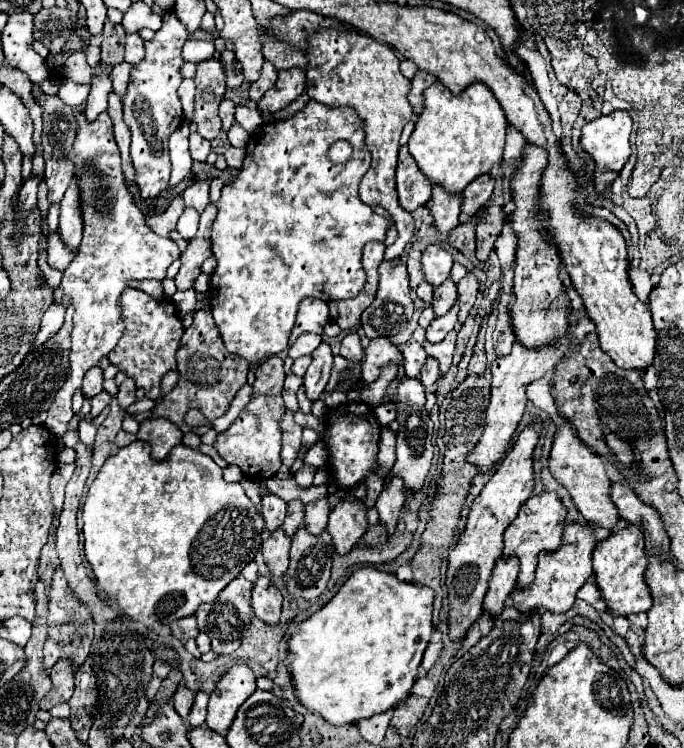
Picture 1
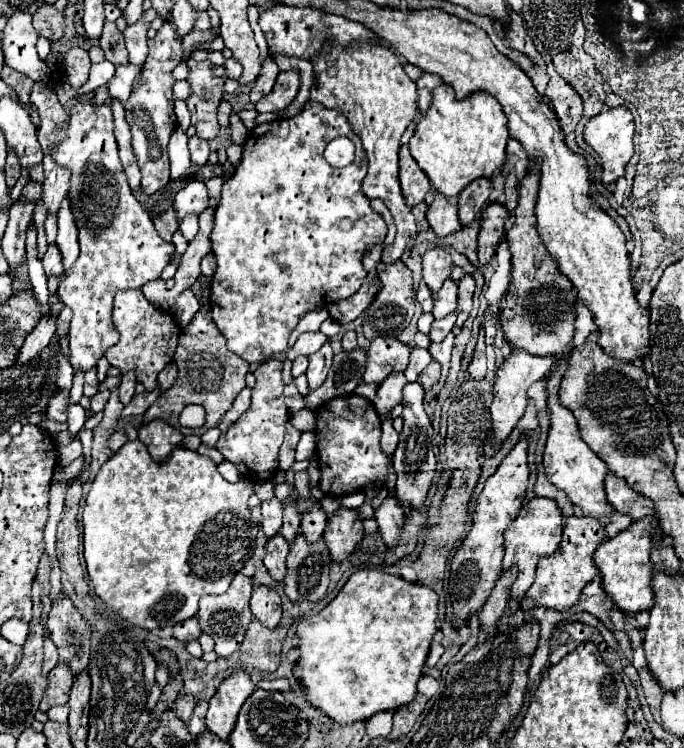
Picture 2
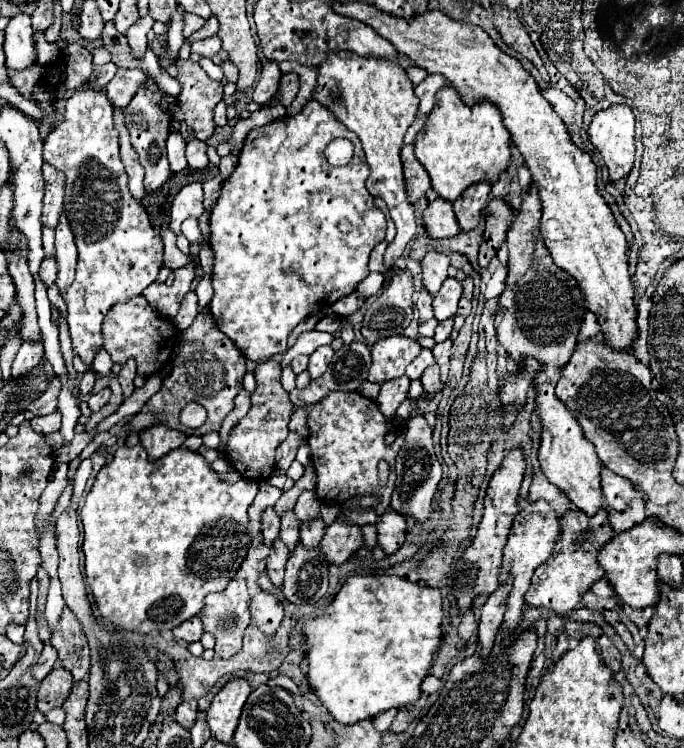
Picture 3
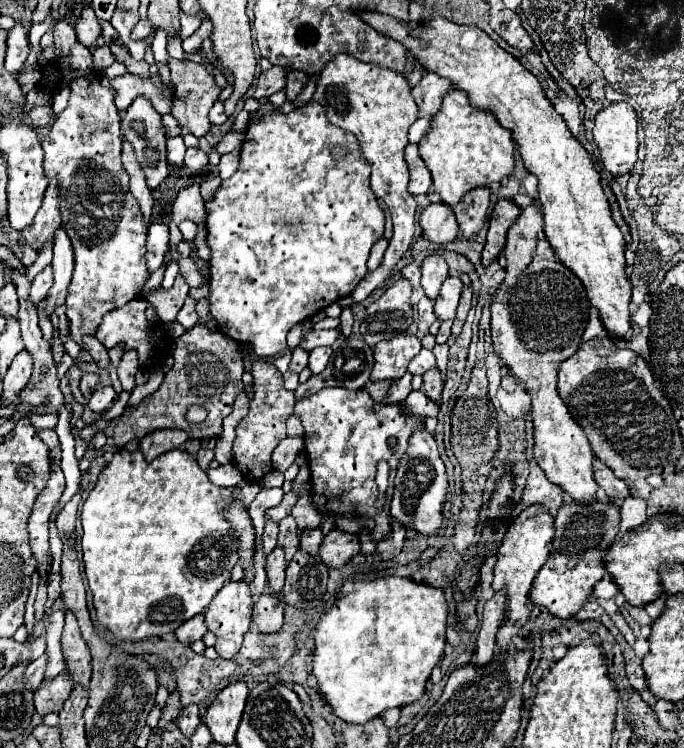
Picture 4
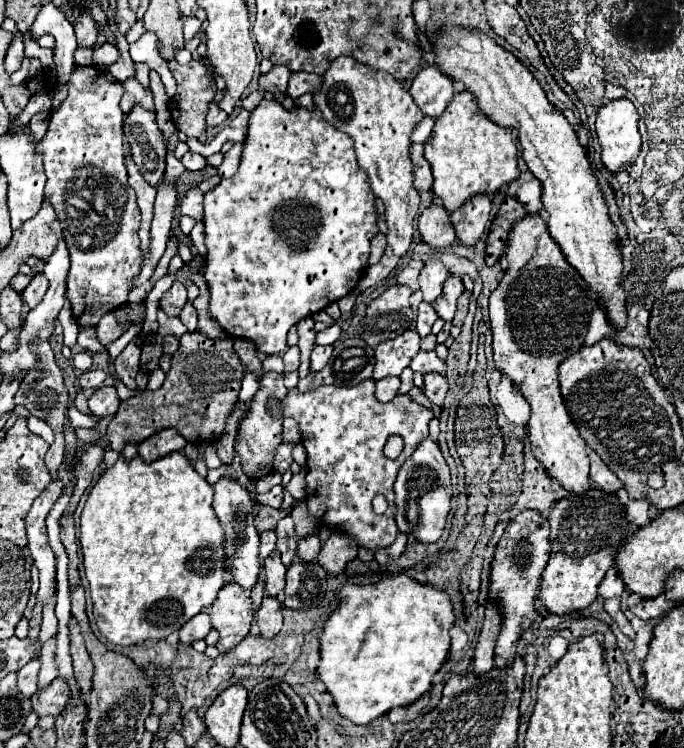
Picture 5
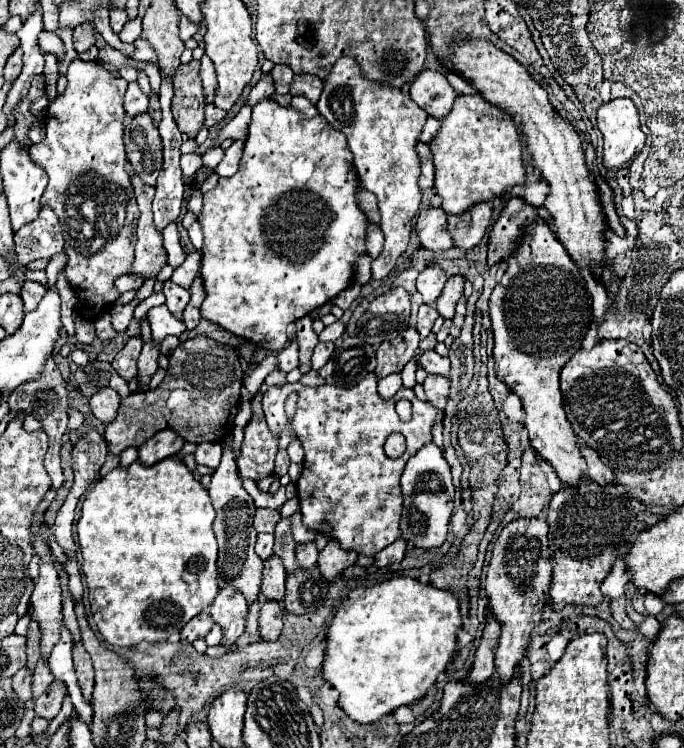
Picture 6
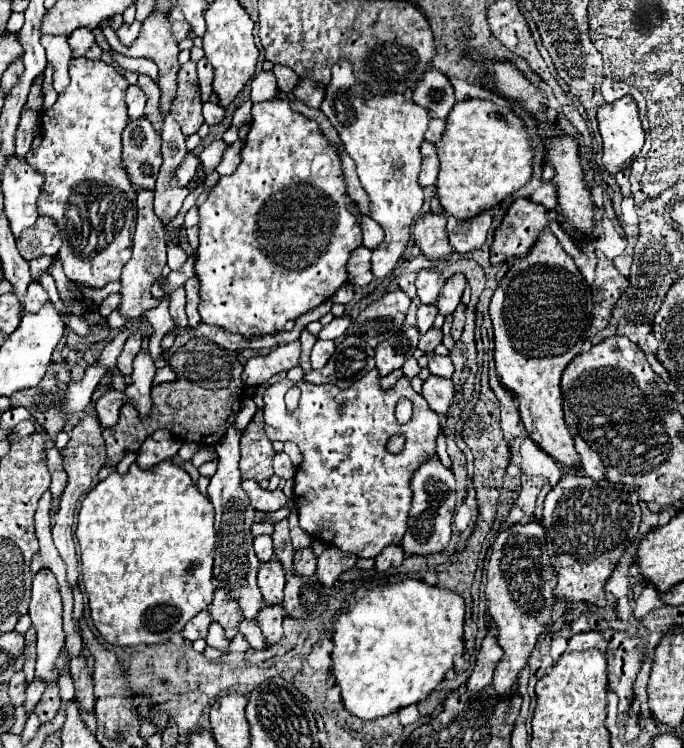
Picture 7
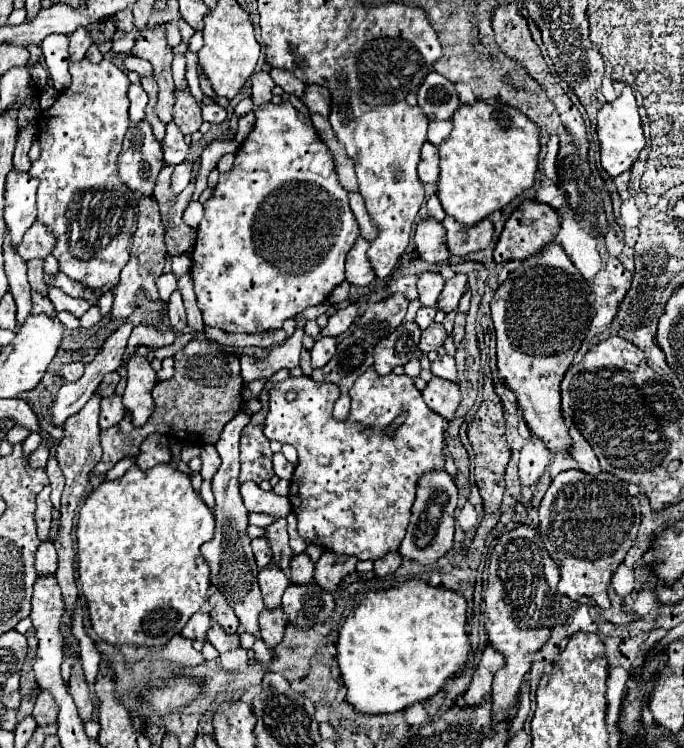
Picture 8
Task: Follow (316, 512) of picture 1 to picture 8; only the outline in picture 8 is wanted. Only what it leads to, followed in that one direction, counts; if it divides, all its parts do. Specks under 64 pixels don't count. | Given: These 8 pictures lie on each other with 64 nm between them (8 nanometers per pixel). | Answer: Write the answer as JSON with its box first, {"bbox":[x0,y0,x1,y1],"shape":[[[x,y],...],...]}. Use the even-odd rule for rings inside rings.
{"bbox":[290,552,314,584],"shape":[[[304,552],[296,554],[290,564],[290,576],[296,584],[308,584],[314,578],[314,562]]]}

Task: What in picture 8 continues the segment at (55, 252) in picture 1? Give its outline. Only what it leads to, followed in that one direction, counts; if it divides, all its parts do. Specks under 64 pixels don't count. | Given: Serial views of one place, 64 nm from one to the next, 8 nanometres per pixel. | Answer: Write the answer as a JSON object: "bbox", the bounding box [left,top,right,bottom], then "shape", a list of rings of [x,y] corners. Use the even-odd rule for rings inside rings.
{"bbox":[32,292,56,316],"shape":[[[32,292],[32,314],[44,314],[44,312],[48,312],[48,316],[54,316],[56,314],[56,310],[54,310],[54,306],[52,306],[52,302],[50,302],[50,298],[48,296],[44,296],[44,294],[38,294],[38,292]]]}

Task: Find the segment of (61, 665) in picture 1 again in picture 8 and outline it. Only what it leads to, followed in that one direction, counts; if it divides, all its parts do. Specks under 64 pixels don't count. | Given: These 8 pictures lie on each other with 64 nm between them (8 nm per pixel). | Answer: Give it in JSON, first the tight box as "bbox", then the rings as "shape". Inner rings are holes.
{"bbox":[32,692,58,726],"shape":[[[40,692],[38,696],[38,702],[34,706],[34,712],[32,716],[36,718],[38,726],[44,726],[44,724],[52,724],[56,722],[56,716],[58,716],[58,706],[56,706],[56,700],[52,698],[50,692]]]}

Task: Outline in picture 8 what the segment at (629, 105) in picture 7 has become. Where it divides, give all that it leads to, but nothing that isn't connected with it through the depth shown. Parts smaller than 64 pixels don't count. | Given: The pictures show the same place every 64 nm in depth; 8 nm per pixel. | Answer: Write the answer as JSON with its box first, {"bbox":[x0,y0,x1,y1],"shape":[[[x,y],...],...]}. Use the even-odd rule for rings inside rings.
{"bbox":[598,88,644,178],"shape":[[[624,88],[622,96],[616,98],[610,104],[604,104],[598,110],[598,138],[600,138],[600,146],[602,146],[602,168],[614,178],[626,170],[630,170],[630,166],[636,162],[640,150],[644,148],[644,132],[642,132],[642,124],[640,124],[640,116],[638,116],[638,104],[636,98],[632,94],[632,88]]]}

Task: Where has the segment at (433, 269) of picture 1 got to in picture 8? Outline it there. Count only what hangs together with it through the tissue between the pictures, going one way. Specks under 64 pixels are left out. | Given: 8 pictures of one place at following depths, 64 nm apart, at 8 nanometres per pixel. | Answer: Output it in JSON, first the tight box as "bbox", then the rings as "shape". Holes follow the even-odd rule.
{"bbox":[418,272,444,306],"shape":[[[422,272],[418,276],[418,300],[424,304],[424,306],[436,306],[438,302],[438,296],[444,288],[444,278],[438,274],[438,272]]]}

